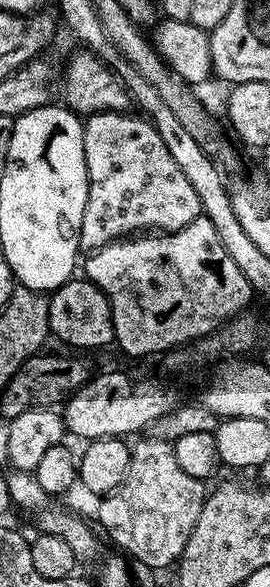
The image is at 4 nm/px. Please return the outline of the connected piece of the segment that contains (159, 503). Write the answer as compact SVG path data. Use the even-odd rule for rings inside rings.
M140 437L135 442L131 444L132 456L130 465L126 469L126 477L110 494L99 500L100 508L97 509L96 515L100 518L105 533L121 547L117 548L125 556L133 560L136 558L144 567L168 567L171 563L173 566L186 549L190 533L194 533L198 513L202 513L202 505L206 498L206 483L203 479L190 477L190 473L182 473L178 457L174 457L171 443L151 437Z

